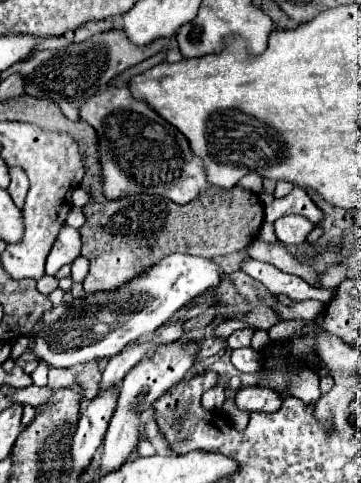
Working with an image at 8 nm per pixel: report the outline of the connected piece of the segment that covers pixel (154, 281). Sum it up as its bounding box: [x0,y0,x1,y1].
[34,253,222,367]

